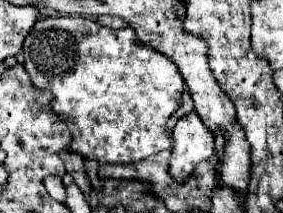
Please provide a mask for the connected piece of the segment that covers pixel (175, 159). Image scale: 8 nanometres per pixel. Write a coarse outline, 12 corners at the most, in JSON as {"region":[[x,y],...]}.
{"region":[[196,113],[174,131],[168,173],[188,181],[214,155],[214,133]]}

